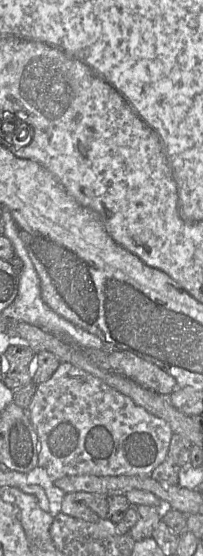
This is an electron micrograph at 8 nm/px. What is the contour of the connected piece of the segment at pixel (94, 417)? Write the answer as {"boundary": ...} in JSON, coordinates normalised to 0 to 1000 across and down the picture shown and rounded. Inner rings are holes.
{"boundary":[[[296,651],[256,676],[177,694],[133,746],[187,788],[182,836],[222,844],[256,865],[369,854],[734,856],[818,827],[852,781],[818,757],[734,743],[502,683],[330,651]]]}

